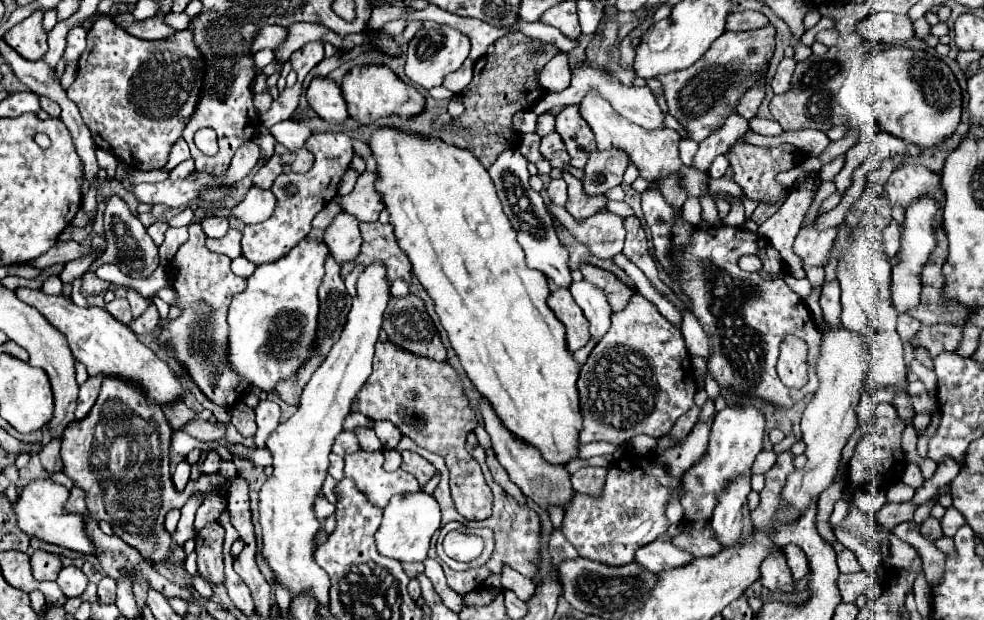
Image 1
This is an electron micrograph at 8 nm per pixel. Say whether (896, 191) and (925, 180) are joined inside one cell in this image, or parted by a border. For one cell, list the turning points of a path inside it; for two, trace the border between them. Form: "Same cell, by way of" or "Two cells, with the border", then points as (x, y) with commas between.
Same cell, by way of (909, 184)

